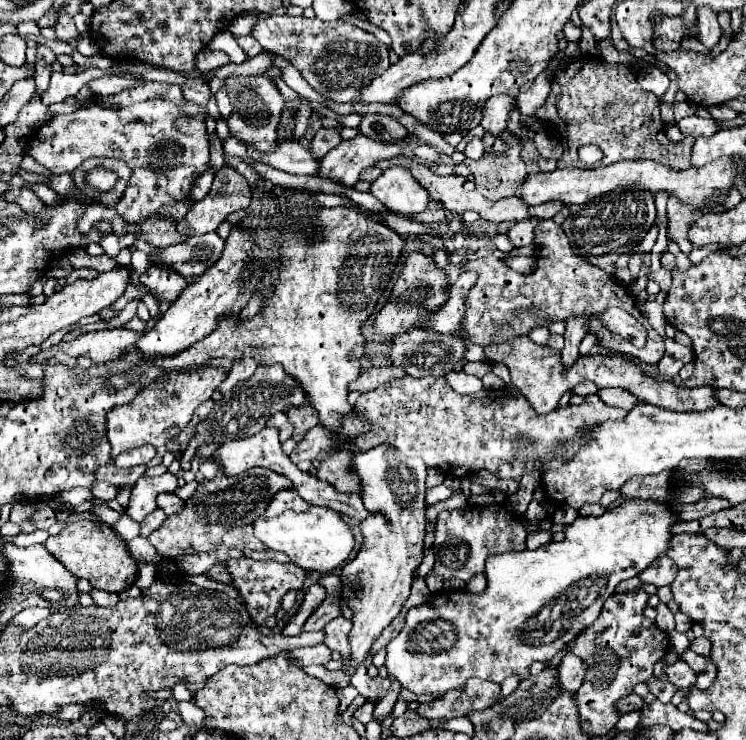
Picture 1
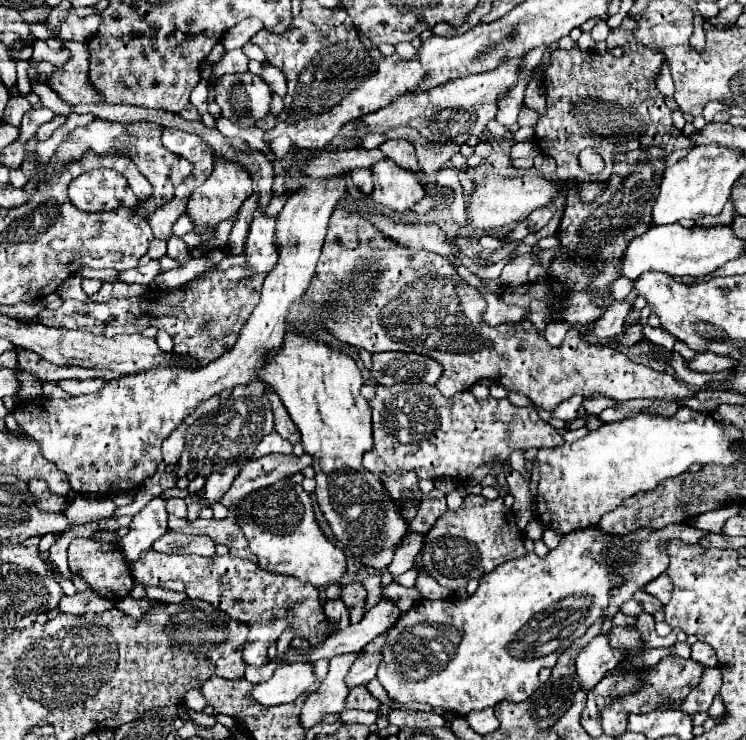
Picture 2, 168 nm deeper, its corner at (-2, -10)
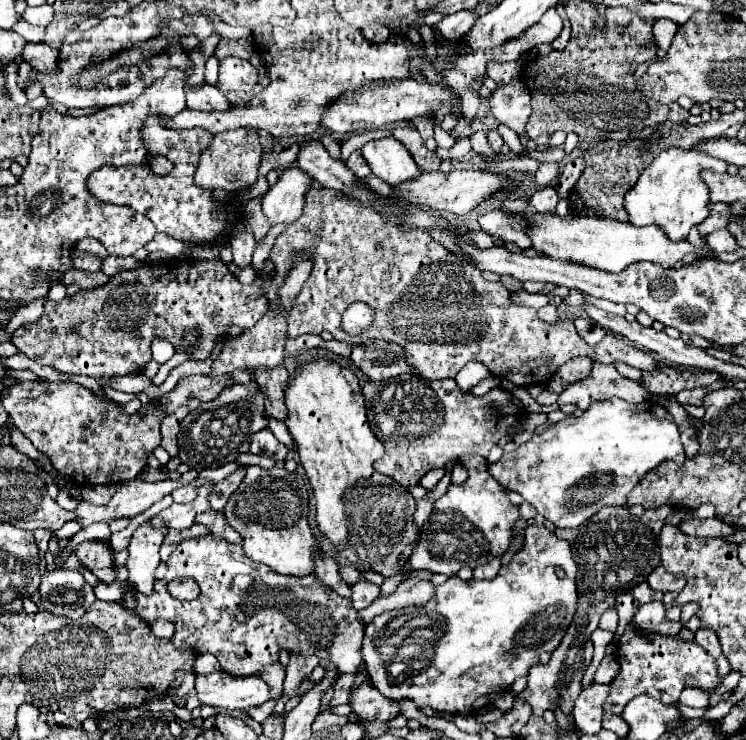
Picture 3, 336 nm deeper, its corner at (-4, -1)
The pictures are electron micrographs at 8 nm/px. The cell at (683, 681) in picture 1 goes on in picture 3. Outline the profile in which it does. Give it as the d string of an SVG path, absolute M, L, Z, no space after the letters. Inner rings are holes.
M630 624L626 632L620 638L620 646L616 652L616 660L620 664L620 674L610 684L610 694L604 702L604 712L622 714L626 702L630 702L634 696L646 694L652 696L664 704L676 704L680 698L680 692L688 686L714 690L720 680L716 672L716 660L706 654L698 644L684 642L678 636L656 636L656 634L642 634L636 632L636 628Z

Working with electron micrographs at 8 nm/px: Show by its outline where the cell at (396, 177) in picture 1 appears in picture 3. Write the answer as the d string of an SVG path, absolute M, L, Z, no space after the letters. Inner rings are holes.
M394 138L370 140L362 146L360 152L366 158L372 174L392 186L404 184L420 174L420 168L408 150Z

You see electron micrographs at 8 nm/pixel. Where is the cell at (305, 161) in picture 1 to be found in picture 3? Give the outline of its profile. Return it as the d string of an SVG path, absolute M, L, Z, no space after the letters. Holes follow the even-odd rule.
M204 84L196 92L186 92L186 98L188 98L188 108L200 112L226 112L232 108L228 98L220 90L208 84Z

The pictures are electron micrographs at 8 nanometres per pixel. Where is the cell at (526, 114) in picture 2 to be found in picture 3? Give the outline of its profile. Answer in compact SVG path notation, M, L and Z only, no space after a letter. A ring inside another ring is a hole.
M516 78L508 86L498 88L490 98L490 108L498 122L510 126L518 134L524 134L524 126L532 114L528 86Z

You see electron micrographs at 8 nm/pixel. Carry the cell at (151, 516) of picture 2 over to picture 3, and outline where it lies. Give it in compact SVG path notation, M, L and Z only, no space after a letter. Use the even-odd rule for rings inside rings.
M150 520L140 524L130 540L128 546L128 562L126 568L130 570L130 582L134 582L136 590L142 594L150 594L154 586L154 570L160 564L160 546L166 536L166 526L154 530Z

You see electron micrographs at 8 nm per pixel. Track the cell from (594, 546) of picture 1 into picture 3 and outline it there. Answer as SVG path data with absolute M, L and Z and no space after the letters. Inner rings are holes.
M540 524L528 526L524 546L512 556L510 564L500 568L496 578L466 584L458 576L452 576L436 588L434 598L426 602L426 606L384 612L366 626L362 658L372 684L388 698L414 700L418 708L430 706L432 710L452 712L454 716L468 716L482 710L486 704L492 704L496 696L506 692L516 678L528 676L530 666L538 662L542 652L558 648L578 606L576 570L572 546L566 540ZM556 568L564 570L562 578L556 574Z

